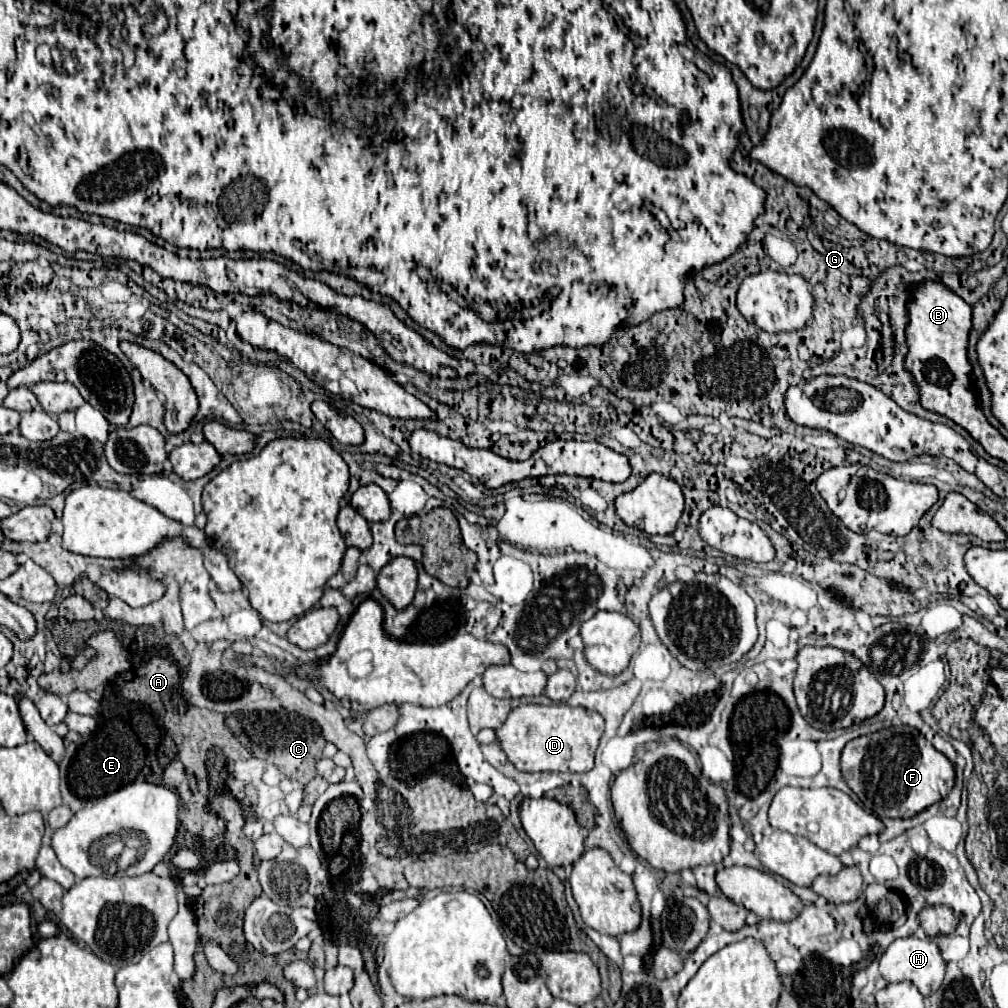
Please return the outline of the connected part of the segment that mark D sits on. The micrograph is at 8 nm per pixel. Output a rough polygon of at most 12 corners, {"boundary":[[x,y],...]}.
{"boundary":[[521,704],[495,730],[521,772],[587,772],[605,720]]}

